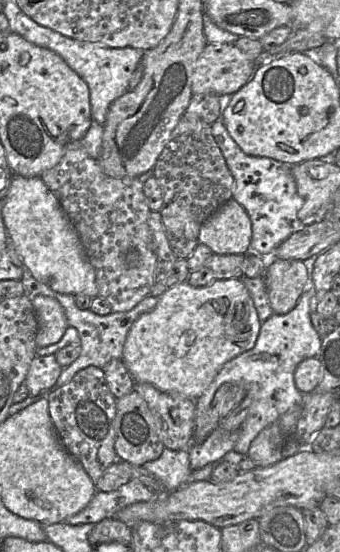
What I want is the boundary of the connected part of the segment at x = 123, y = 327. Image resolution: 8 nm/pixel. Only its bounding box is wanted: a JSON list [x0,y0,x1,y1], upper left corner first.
[21,268,168,389]

